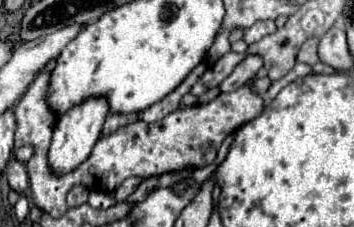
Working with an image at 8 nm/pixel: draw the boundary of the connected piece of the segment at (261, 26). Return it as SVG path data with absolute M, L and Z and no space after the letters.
M261 20L261 22L257 22L257 24L253 24L251 28L245 30L245 38L243 40L247 44L253 44L253 42L257 42L257 40L273 34L275 30L277 30L277 26L275 26L273 20Z

